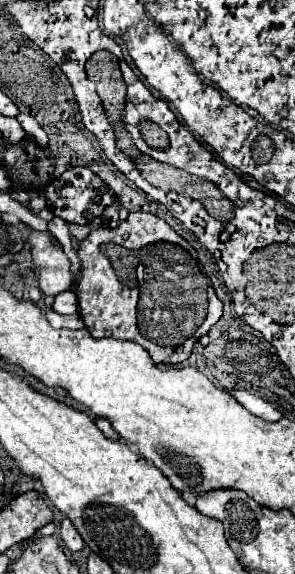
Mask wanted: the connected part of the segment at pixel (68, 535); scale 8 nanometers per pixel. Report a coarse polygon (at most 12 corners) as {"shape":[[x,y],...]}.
{"shape":[[69,518],[61,522],[61,540],[69,550],[81,550],[83,538]]}

